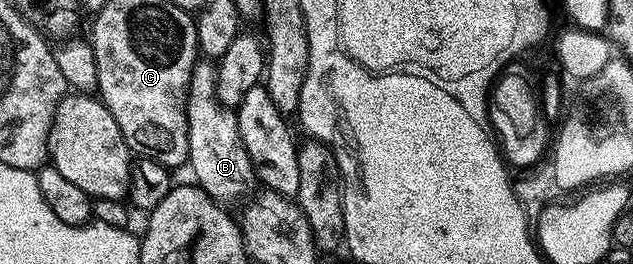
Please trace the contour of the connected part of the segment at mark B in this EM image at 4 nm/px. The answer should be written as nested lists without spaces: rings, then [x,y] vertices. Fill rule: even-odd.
[[[199,61],[191,74],[191,85],[187,90],[187,157],[189,168],[195,174],[194,182],[220,204],[231,205],[234,199],[246,200],[256,190],[257,180],[249,153],[241,141],[239,116],[234,110],[223,107],[215,95],[215,72],[216,68],[210,62]]]

